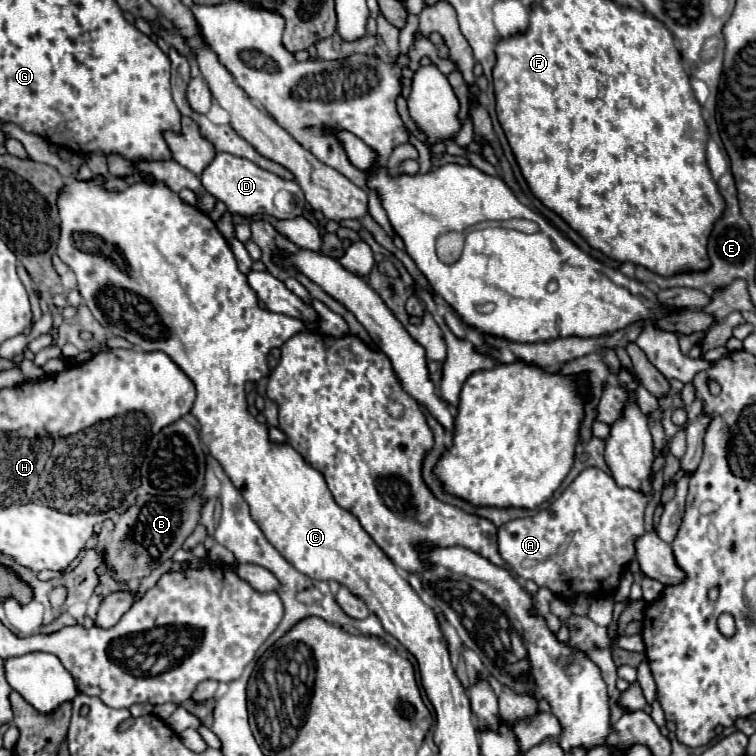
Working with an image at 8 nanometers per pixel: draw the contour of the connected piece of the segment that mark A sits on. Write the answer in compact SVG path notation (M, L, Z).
M597 467L585 469L545 511L537 511L531 517L503 523L499 527L499 553L519 577L531 579L539 587L547 587L557 597L569 599L569 591L571 595L589 593L593 597L611 597L619 587L621 575L635 557L635 541L645 533L643 513L649 501L649 495L619 487L615 479L605 471Z

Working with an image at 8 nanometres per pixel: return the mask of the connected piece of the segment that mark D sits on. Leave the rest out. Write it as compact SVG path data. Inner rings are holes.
M217 153L217 157L209 163L209 167L201 173L201 183L203 187L217 197L219 201L223 201L229 209L229 213L239 213L239 215L267 215L267 217L277 217L277 219L289 219L289 217L297 217L303 211L305 205L305 197L301 187L295 181L285 181L281 177L277 177L275 173L269 173L261 167L257 167L255 163L229 155L229 153ZM277 191L289 191L293 195L293 211L291 213L281 213L277 211L273 197Z

